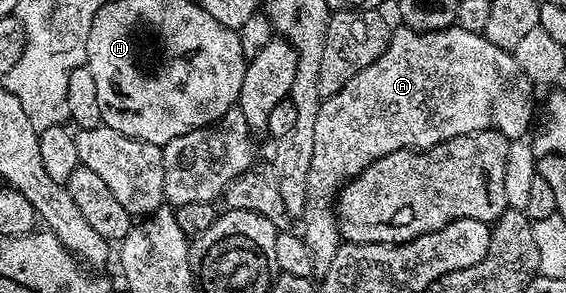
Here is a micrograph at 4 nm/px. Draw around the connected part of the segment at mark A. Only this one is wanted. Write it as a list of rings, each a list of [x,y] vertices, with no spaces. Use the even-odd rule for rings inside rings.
[[[405,27],[395,28],[390,34],[390,42],[384,51],[384,55],[380,55],[380,59],[376,59],[376,63],[364,67],[364,71],[360,71],[360,75],[352,75],[352,79],[348,79],[348,83],[344,83],[344,87],[336,95],[325,98],[320,111],[316,115],[316,135],[312,139],[312,167],[308,167],[308,203],[304,207],[300,218],[300,224],[302,224],[300,236],[305,241],[310,252],[313,272],[318,275],[326,273],[328,267],[332,267],[332,259],[336,259],[338,246],[343,244],[342,232],[338,230],[336,198],[339,189],[350,178],[360,175],[360,171],[364,171],[369,165],[376,163],[376,159],[380,159],[384,155],[392,155],[392,151],[400,151],[401,149],[413,150],[415,147],[430,149],[433,145],[439,145],[448,139],[456,139],[460,135],[468,135],[476,131],[499,129],[506,137],[511,139],[521,138],[524,134],[522,132],[526,128],[528,128],[527,130],[531,128],[530,112],[534,109],[534,92],[536,92],[534,82],[528,79],[528,75],[524,75],[524,71],[520,71],[520,63],[516,63],[513,52],[496,47],[496,43],[488,43],[486,36],[481,33],[464,31],[457,27],[432,31],[431,33],[421,33],[415,29],[407,29]]]

